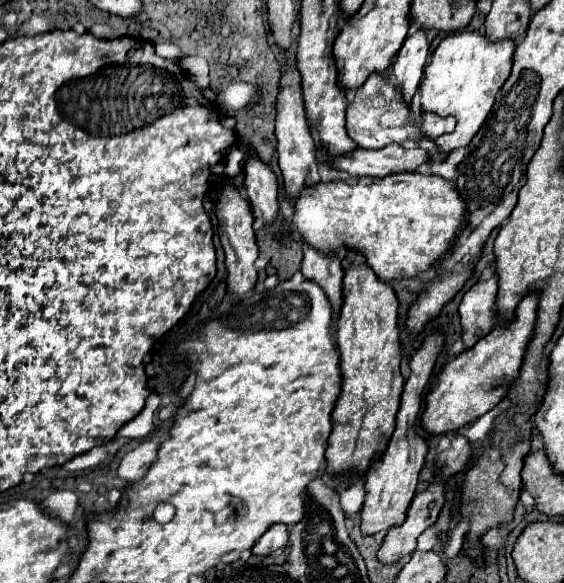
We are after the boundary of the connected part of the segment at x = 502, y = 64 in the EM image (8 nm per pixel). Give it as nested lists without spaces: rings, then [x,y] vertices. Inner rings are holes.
[[[459,30],[455,34],[449,34],[435,48],[421,82],[421,92],[423,92],[421,108],[431,110],[439,116],[453,114],[457,118],[455,132],[435,140],[439,152],[457,150],[473,140],[481,124],[487,120],[495,104],[497,92],[511,74],[513,52],[515,52],[515,42],[511,38],[493,42],[481,32],[469,32],[469,30]]]

